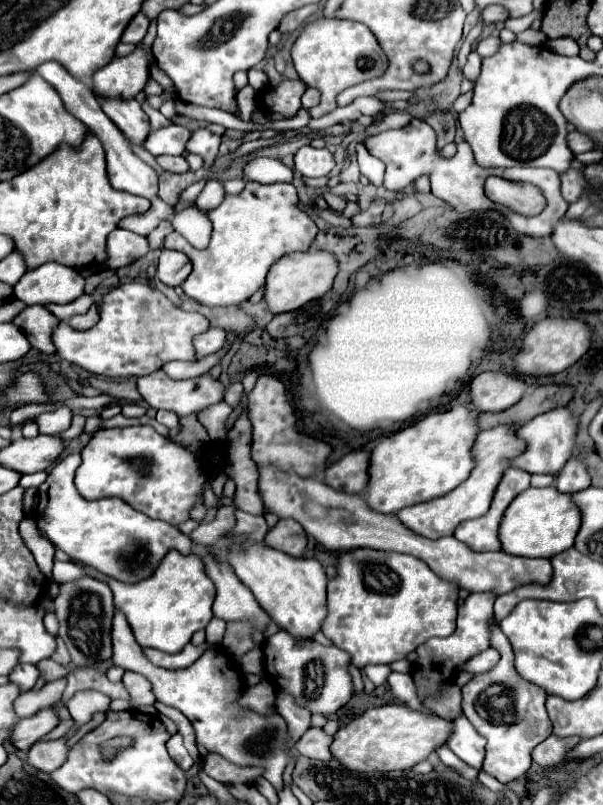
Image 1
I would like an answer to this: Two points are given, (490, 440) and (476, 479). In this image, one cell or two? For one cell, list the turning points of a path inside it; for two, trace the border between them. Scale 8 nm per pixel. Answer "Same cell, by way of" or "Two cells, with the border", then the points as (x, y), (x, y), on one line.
Same cell, by way of (490, 460)

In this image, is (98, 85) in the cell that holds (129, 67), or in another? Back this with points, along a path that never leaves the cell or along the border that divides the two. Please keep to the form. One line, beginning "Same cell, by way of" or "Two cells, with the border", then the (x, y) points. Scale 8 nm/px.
Same cell, by way of (99, 83)

